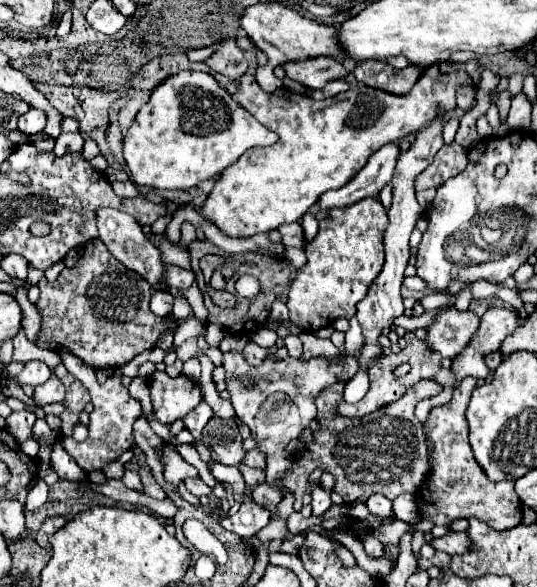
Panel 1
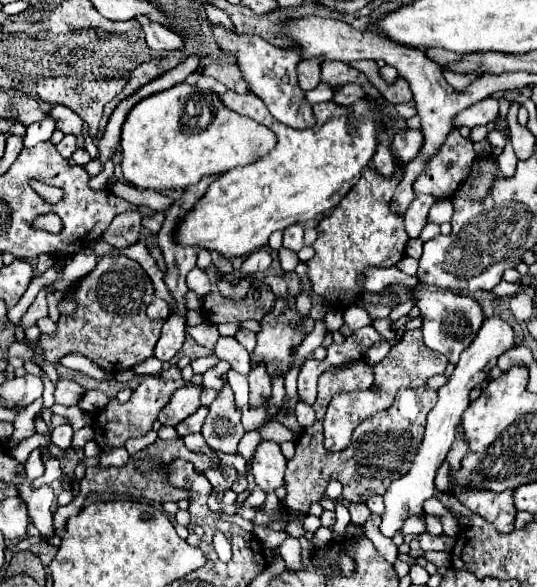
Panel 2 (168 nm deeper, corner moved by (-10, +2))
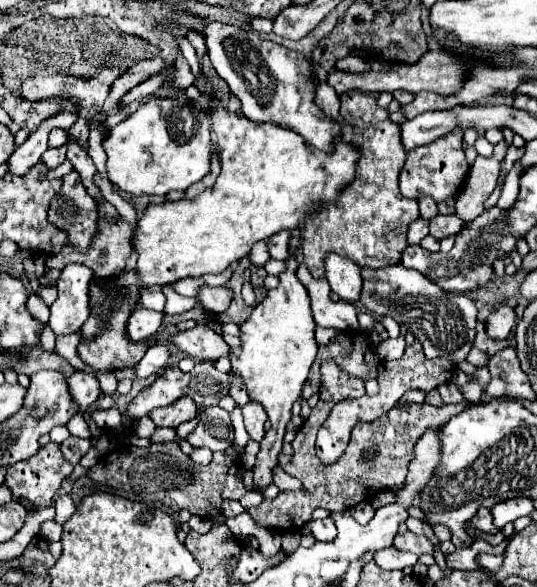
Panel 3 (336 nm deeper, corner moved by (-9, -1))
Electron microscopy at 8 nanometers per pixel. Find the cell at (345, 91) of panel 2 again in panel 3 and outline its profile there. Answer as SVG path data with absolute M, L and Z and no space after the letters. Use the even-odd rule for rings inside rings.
M349 90L341 96L341 114L345 120L357 126L357 134L363 138L355 140L361 150L357 162L355 180L341 192L339 200L325 204L309 220L315 228L303 228L301 262L307 264L315 278L325 278L323 258L335 252L351 258L363 268L385 268L399 264L401 252L407 248L407 226L419 218L419 204L403 198L399 192L399 170L405 162L405 150L401 144L399 126L389 120L389 112L383 110L371 94Z

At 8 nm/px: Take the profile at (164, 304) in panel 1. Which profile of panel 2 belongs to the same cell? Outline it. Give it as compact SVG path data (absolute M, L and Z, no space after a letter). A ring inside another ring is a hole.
M154 297L154 301L146 309L146 315L148 315L148 319L168 319L168 315L170 315L168 303L158 299L158 297Z

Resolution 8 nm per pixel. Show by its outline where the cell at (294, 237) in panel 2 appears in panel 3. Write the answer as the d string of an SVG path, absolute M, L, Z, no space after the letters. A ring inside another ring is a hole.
M281 230L279 234L273 234L269 242L269 254L275 260L287 260L289 258L289 240L291 240L291 230Z

